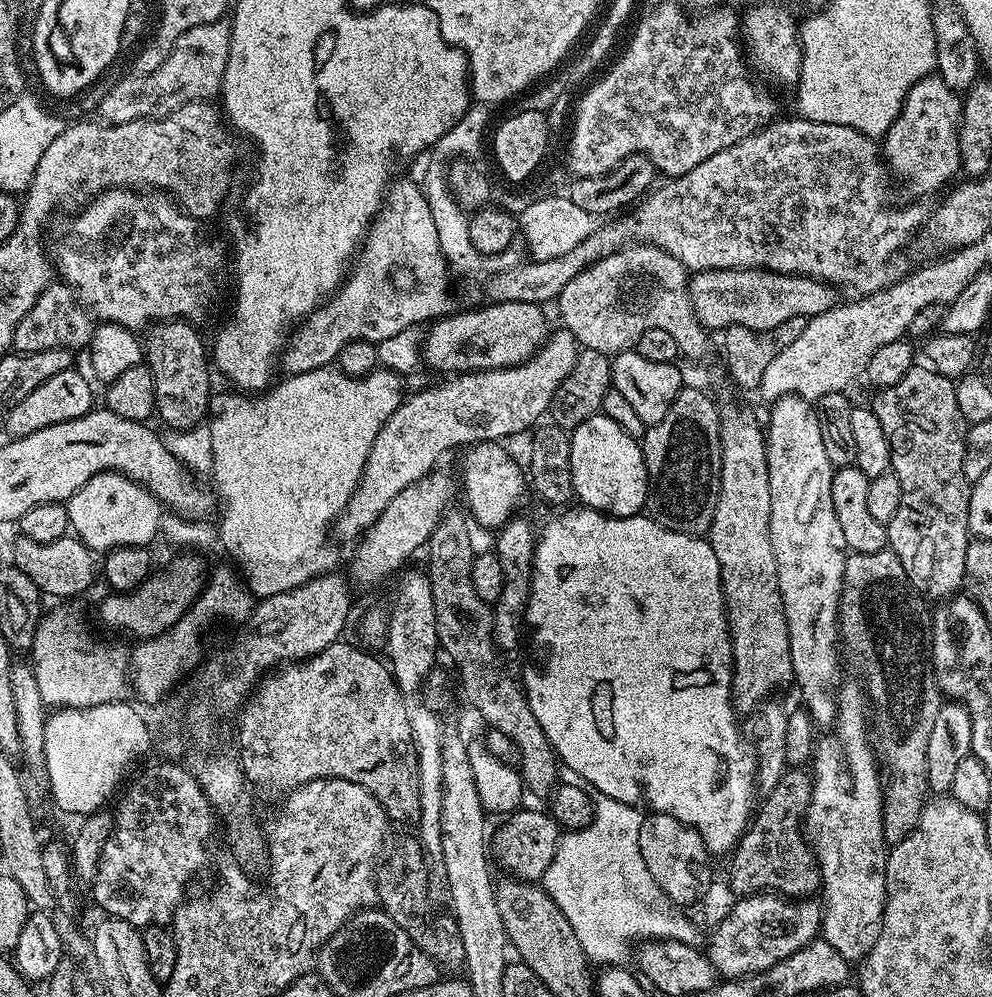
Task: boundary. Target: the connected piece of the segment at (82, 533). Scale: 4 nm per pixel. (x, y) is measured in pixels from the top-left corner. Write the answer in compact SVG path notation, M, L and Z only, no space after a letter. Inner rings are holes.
M103 472L76 491L68 501L71 531L88 549L103 554L122 546L148 546L162 528L162 505L138 482L120 472Z

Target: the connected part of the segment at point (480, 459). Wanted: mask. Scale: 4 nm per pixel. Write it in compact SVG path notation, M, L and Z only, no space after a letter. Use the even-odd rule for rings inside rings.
M481 442L473 444L464 456L464 484L462 480L462 496L468 499L467 511L471 519L485 528L499 530L506 521L511 520L520 499L526 492L526 476L514 461L508 457L508 452L496 442Z

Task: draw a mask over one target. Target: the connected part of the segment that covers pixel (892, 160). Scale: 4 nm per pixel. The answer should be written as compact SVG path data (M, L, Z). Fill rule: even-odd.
M929 74L921 78L906 94L902 110L898 118L888 127L888 132L882 137L882 155L891 171L897 177L909 180L922 191L936 192L943 184L948 183L952 175L960 172L960 151L958 150L958 130L960 129L961 97L946 86L943 78L937 74Z

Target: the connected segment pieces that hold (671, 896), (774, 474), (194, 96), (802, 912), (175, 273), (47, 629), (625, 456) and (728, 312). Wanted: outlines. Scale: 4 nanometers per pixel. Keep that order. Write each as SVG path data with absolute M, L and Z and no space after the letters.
M653 812L645 815L642 822L642 830L638 830L638 846L642 850L642 862L646 862L646 870L654 878L656 885L662 889L664 895L677 906L688 906L684 904L696 904L708 892L712 884L712 860L708 848L702 842L700 833L696 829L678 822L670 814Z
M782 396L771 405L772 413L766 420L768 446L768 481L770 482L770 542L774 546L774 558L778 566L778 590L782 594L784 613L790 638L790 658L795 683L800 683L803 707L811 714L817 726L835 725L838 707L840 658L836 646L841 641L840 595L844 589L844 571L850 555L842 526L838 526L838 514L834 514L834 498L830 498L830 482L834 471L830 458L826 458L826 446L822 442L822 430L816 417L816 409L801 396Z
M224 20L186 30L170 50L166 62L150 74L131 74L117 79L114 90L102 98L98 116L106 124L125 124L135 120L154 120L169 116L184 104L208 102L219 97L222 78L226 74L226 58L230 54L231 27Z
M756 892L735 902L713 930L706 947L717 977L724 980L759 977L821 935L824 910L819 899L791 900L774 892Z
M106 188L103 192L93 195L89 200L92 201L73 218L72 225L57 238L56 245L53 248L51 245L50 256L54 261L54 268L58 273L59 279L63 283L69 284L75 290L80 303L88 309L89 313L97 321L106 324L126 326L133 330L144 330L153 322L162 320L187 320L189 322L197 322L196 320L202 319L211 310L212 303L215 302L216 295L220 292L220 275L223 274L224 268L226 272L226 265L230 260L223 239L220 241L216 236L207 236L200 229L201 221L197 217L189 216L171 196L162 192L155 190L133 191L130 188Z
M68 608L45 611L34 634L30 649L30 667L38 681L38 694L49 709L85 708L114 704L130 692L130 652L126 647L111 648L96 640L80 640L80 624L72 620Z
M597 414L570 432L570 474L575 499L583 507L608 516L639 516L648 503L648 475L644 449L614 418Z
M719 268L691 273L688 293L701 324L709 330L723 330L741 324L752 330L768 332L795 316L811 318L837 303L837 289L814 276L791 276L788 272L771 272L768 268Z

